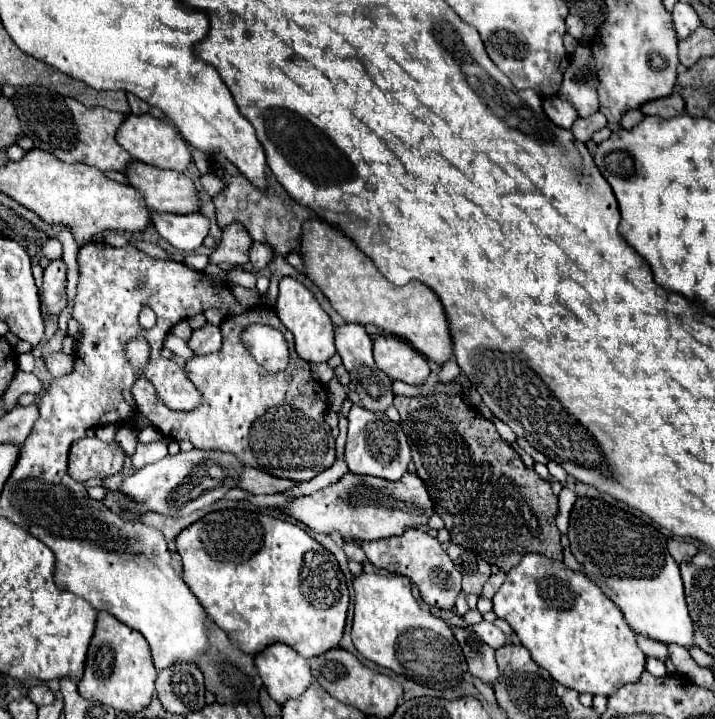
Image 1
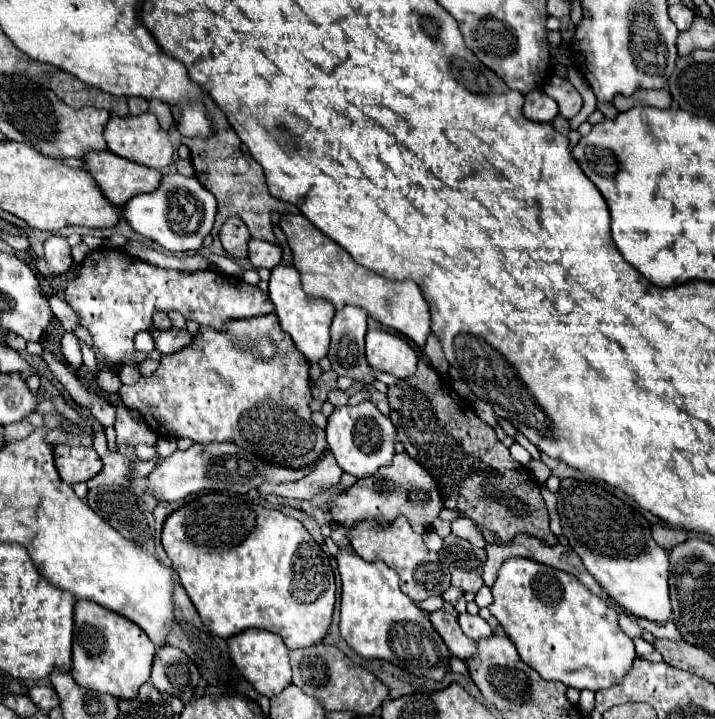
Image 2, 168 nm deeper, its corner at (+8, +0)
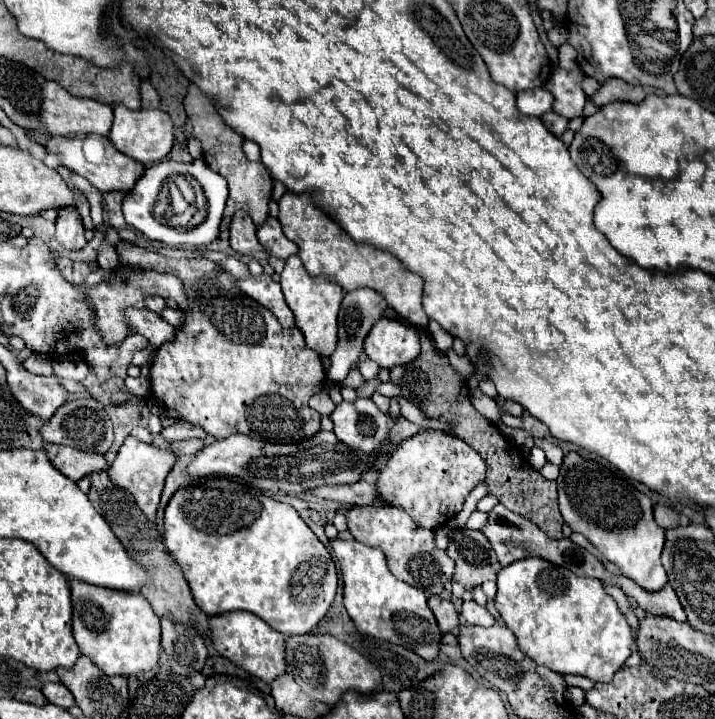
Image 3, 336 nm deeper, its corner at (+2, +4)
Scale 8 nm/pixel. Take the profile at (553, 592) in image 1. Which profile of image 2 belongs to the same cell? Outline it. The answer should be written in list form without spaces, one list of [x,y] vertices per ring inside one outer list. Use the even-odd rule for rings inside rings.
[[[509,558],[491,588],[493,604],[489,612],[499,620],[507,636],[517,646],[521,660],[539,672],[545,680],[557,680],[565,686],[597,692],[619,684],[637,658],[633,640],[619,628],[619,614],[603,598],[589,592],[577,578],[529,558]]]

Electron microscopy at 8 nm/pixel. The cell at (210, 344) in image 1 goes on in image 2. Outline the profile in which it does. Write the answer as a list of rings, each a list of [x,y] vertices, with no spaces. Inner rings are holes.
[[[151,328],[151,334],[155,338],[155,348],[161,354],[175,354],[193,344],[193,334],[187,330],[169,328],[169,332],[157,332],[155,328]]]

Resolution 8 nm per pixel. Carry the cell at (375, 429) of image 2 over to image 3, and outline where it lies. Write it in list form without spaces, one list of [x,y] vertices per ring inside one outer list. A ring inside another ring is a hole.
[[[357,398],[355,402],[341,402],[337,404],[337,408],[333,410],[333,414],[329,416],[335,424],[335,434],[337,438],[347,444],[349,448],[355,448],[355,450],[361,450],[365,454],[371,454],[375,450],[375,446],[381,446],[391,430],[391,418],[381,412],[373,400],[369,398]]]

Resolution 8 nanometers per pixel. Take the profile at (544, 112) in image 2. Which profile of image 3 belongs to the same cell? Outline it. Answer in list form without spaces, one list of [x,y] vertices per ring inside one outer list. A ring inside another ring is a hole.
[[[545,88],[517,92],[517,108],[521,114],[541,116],[551,110],[551,104],[553,104],[553,96]]]

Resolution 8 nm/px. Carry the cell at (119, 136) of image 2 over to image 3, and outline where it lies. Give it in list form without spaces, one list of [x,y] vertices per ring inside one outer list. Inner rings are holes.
[[[123,104],[113,106],[113,128],[109,132],[109,140],[113,142],[113,146],[127,154],[129,158],[141,162],[141,164],[155,164],[163,158],[169,156],[171,146],[173,146],[173,122],[169,118],[167,112],[163,110],[129,110]]]

